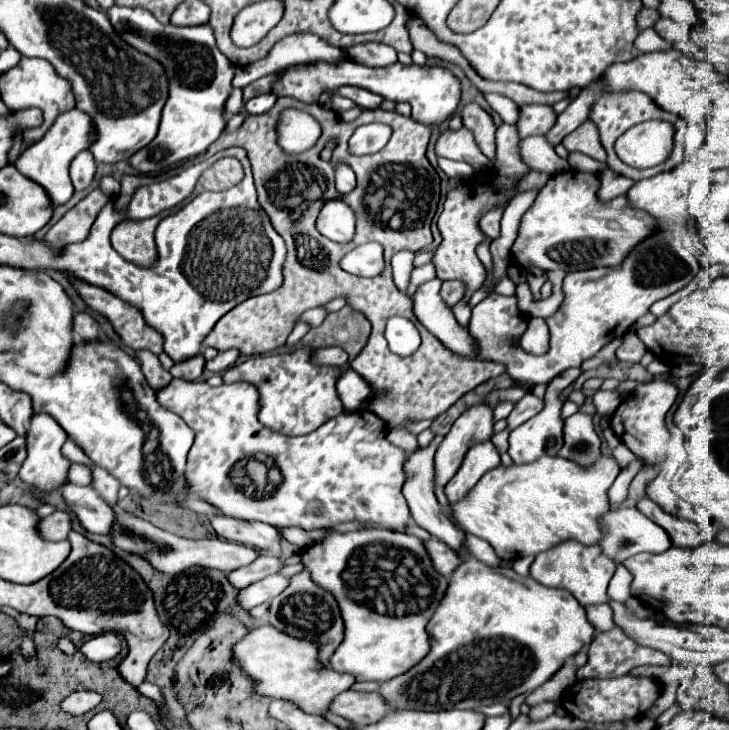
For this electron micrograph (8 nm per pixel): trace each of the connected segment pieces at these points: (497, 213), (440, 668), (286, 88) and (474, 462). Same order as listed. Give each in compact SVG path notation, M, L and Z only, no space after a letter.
M503 202L495 204L495 206L481 218L481 222L479 222L481 230L483 230L489 238L499 238L499 220L501 220L501 216L503 216L503 208L505 208Z
M435 436L431 446L419 448L407 460L407 482L403 486L405 500L411 508L411 518L417 526L425 528L433 538L447 544L453 552L459 554L461 564L449 576L449 586L427 624L427 634L431 640L429 654L415 664L405 674L391 678L381 684L379 694L383 700L395 710L423 710L423 712L437 712L437 710L465 710L487 706L495 702L509 704L515 696L525 694L541 686L549 680L565 662L565 658L577 654L585 644L591 642L595 628L585 618L585 608L575 600L575 596L567 590L547 588L535 582L529 576L519 576L511 568L491 568L479 562L469 550L465 548L465 532L459 530L441 510L435 494L433 494L433 454L443 438Z
M339 60L339 62L305 62L285 68L279 78L273 82L275 96L291 96L305 104L315 104L319 96L327 90L337 90L341 86L357 86L369 92L375 92L387 100L401 100L411 104L411 118L425 124L425 126L441 126L459 106L461 102L461 82L453 76L451 70L443 66L419 66L419 64L401 64L395 62L385 68L371 68L353 60Z
M491 442L475 444L465 454L465 460L463 460L461 468L457 470L457 474L445 486L447 500L449 502L463 500L473 490L473 486L479 482L479 478L495 466L499 466L499 454L497 454L495 446Z

